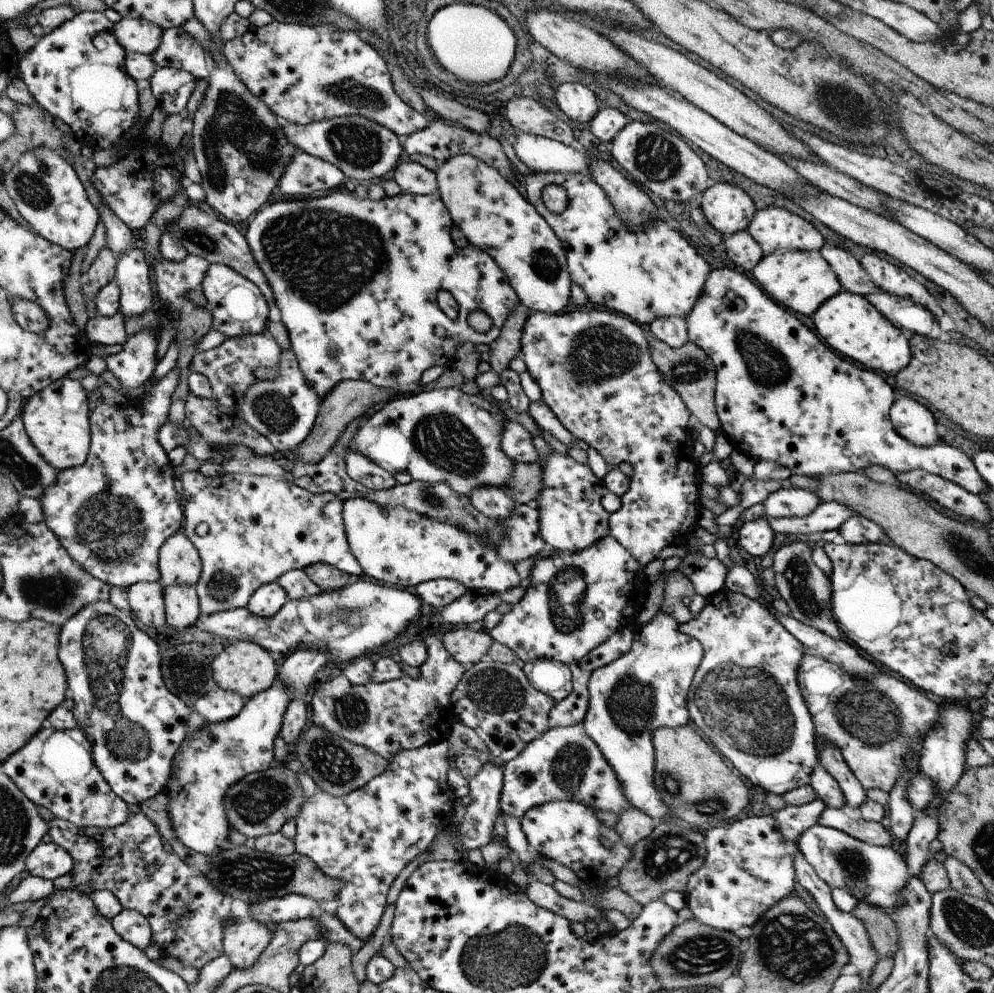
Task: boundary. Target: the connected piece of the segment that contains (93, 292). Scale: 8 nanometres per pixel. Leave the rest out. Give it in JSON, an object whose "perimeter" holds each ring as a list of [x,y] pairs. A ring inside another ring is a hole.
{"perimeter":[[[104,247],[98,257],[92,262],[86,273],[82,273],[80,283],[82,295],[88,300],[96,300],[98,292],[116,278],[117,258],[115,254]]]}

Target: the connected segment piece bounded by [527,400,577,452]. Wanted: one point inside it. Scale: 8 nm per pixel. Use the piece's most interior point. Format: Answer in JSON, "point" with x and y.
{"point":[542,415]}

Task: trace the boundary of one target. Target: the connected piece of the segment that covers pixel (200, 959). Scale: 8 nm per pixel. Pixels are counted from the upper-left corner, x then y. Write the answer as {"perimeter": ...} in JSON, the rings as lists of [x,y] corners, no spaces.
{"perimeter":[[[142,812],[131,813],[129,821],[110,829],[82,829],[64,819],[54,818],[49,824],[49,835],[73,858],[73,885],[92,883],[94,890],[112,892],[124,909],[144,915],[152,924],[153,940],[160,946],[162,956],[177,958],[200,970],[224,954],[226,926],[234,918],[231,912],[233,899],[221,894],[204,875],[190,870],[175,853],[168,854],[162,848],[162,837],[155,825]]]}

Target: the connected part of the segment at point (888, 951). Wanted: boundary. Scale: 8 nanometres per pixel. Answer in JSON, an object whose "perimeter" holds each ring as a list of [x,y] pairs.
{"perimeter":[[[858,901],[852,914],[862,922],[875,953],[879,955],[879,960],[886,955],[895,955],[899,933],[886,911],[868,902]]]}

